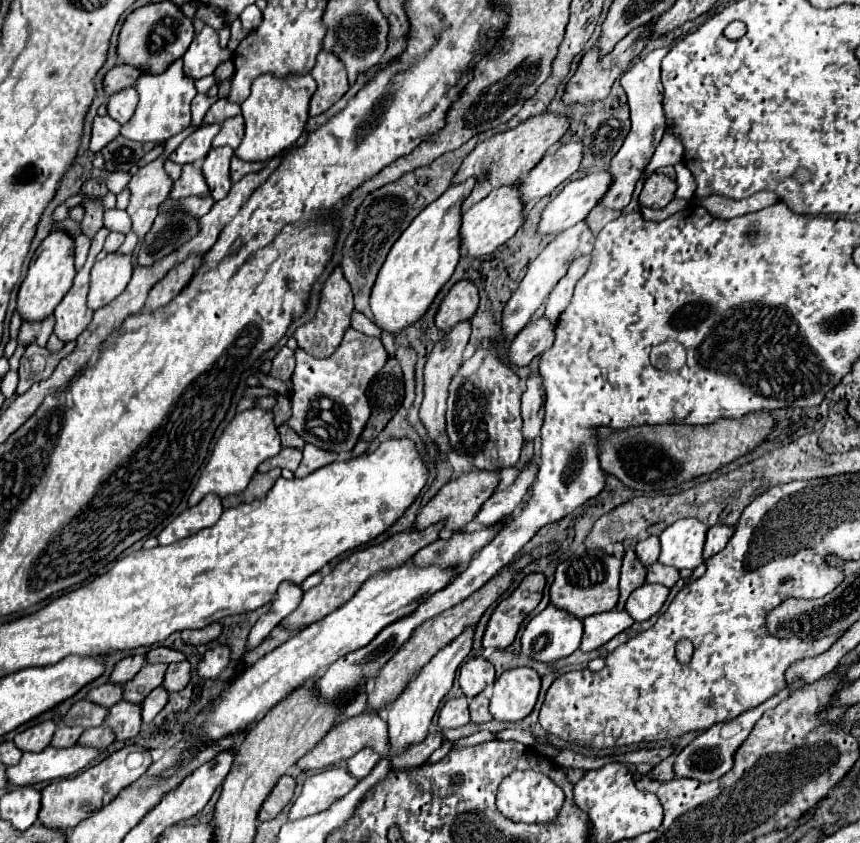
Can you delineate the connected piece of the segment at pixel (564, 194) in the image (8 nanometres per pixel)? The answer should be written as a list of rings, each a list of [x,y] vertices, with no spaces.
[[[596,172],[568,182],[562,192],[544,208],[538,224],[538,234],[556,236],[584,220],[606,194],[610,180],[612,176],[608,172]]]

